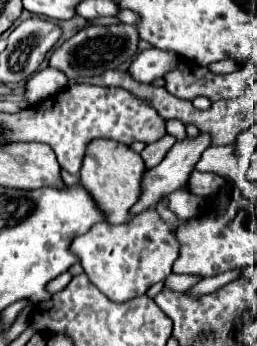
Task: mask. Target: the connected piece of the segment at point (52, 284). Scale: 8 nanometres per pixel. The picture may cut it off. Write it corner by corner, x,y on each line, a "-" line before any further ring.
67,271
64,274
61,274
60,276
56,277
54,280
50,281
46,289
51,294
57,293
64,289
67,284
71,281
72,275

